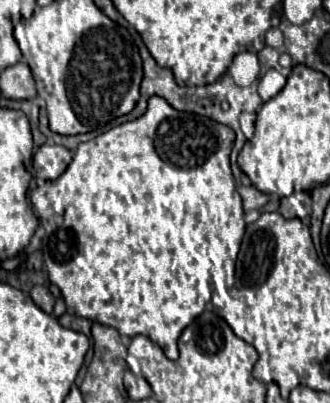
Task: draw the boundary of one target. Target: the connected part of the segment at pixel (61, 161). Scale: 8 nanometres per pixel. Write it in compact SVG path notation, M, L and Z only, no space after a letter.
M44 143L33 155L33 167L38 179L56 180L72 161L72 151L56 143Z

